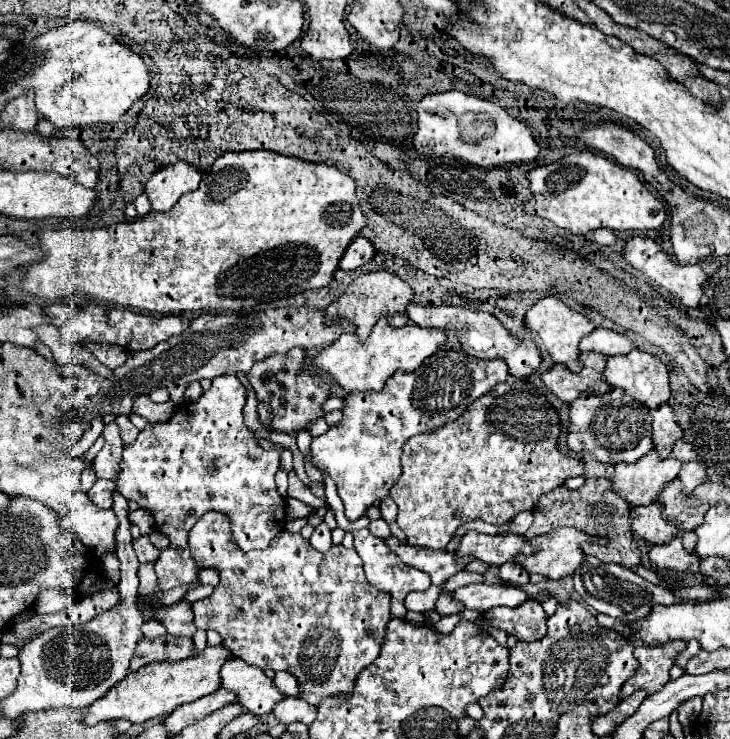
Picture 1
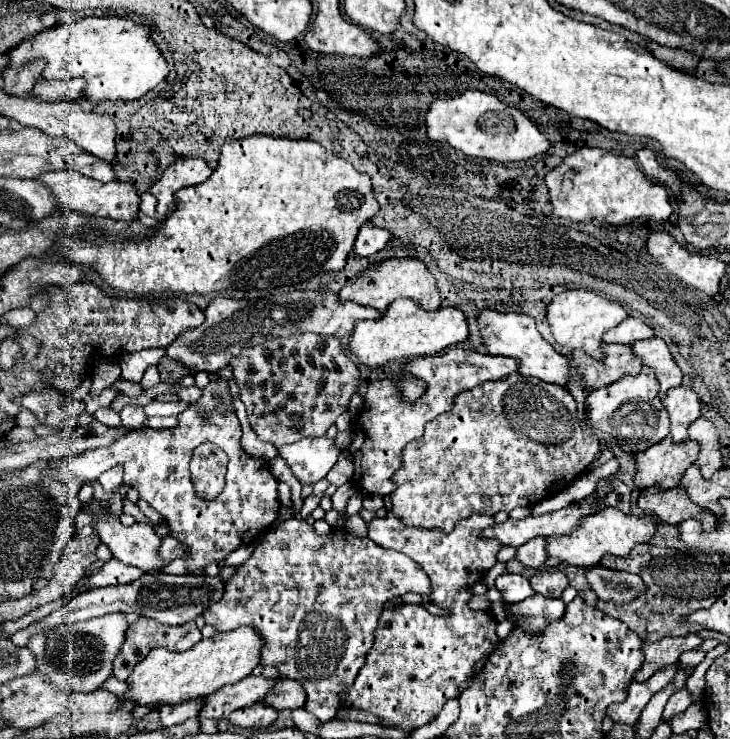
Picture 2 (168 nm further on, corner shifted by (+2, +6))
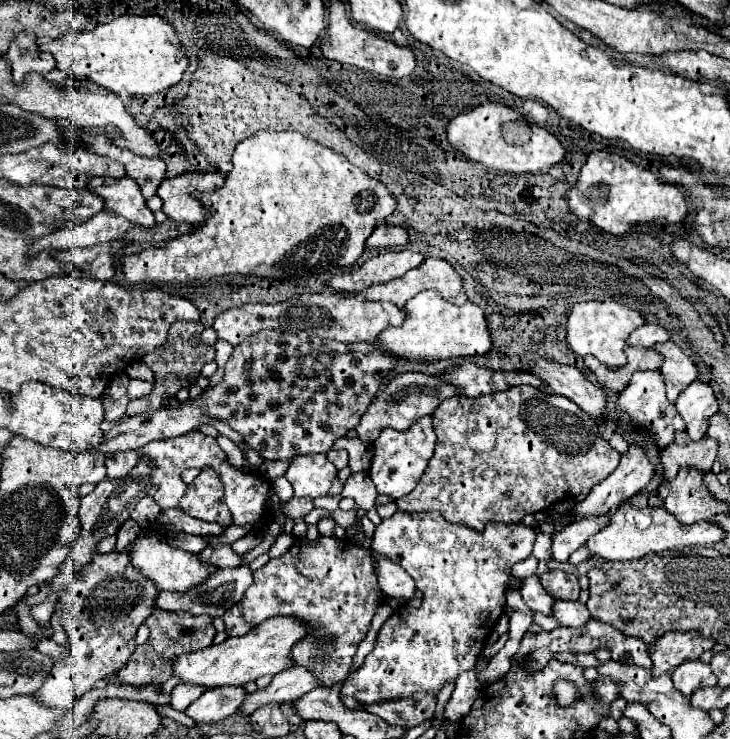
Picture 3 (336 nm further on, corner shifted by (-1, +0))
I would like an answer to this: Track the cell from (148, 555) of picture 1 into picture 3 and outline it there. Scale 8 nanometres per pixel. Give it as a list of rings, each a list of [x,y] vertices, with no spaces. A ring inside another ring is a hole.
[[[227,544],[217,546],[217,548],[203,548],[197,556],[201,558],[201,562],[207,562],[219,568],[235,568],[241,564],[241,556],[237,556]]]

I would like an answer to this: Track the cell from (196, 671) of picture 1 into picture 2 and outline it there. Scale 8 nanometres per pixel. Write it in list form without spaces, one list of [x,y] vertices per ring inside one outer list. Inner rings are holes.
[[[250,626],[238,630],[218,632],[208,640],[200,640],[186,652],[170,652],[166,648],[154,648],[130,674],[130,690],[126,698],[134,698],[136,704],[178,704],[188,698],[208,696],[226,684],[236,684],[250,676],[262,662],[262,636]]]

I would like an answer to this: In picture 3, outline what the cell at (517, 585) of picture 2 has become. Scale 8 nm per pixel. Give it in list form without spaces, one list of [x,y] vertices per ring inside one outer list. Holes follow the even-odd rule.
[[[529,576],[529,578],[523,578],[521,580],[521,588],[519,588],[519,594],[523,596],[523,602],[527,608],[535,610],[535,612],[541,612],[545,616],[551,616],[551,606],[555,602],[555,598],[551,598],[543,586],[539,584],[539,578],[537,576]]]

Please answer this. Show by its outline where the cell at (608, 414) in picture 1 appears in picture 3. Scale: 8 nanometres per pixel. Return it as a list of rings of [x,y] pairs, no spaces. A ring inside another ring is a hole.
[[[655,370],[655,372],[635,372],[629,386],[619,394],[615,408],[621,414],[621,418],[627,416],[633,422],[637,432],[639,430],[641,430],[641,434],[649,432],[653,436],[653,442],[659,448],[665,448],[667,444],[671,444],[675,434],[685,430],[683,418],[677,414],[675,406],[665,396],[665,382],[663,382],[663,376],[661,376],[659,370]]]

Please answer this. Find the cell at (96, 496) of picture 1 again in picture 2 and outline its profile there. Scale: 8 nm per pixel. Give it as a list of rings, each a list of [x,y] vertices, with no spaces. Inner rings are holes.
[[[114,466],[114,468],[110,468],[108,472],[104,472],[104,474],[98,478],[98,482],[100,482],[102,488],[108,490],[108,492],[116,490],[116,488],[122,484],[122,466]]]

